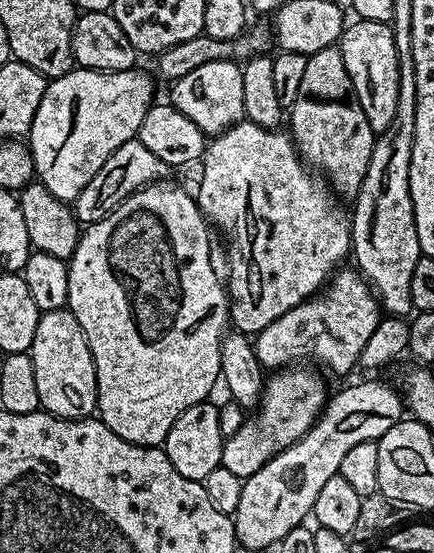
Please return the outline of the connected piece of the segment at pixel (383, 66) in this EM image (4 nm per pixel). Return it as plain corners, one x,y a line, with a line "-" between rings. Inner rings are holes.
355,19
347,23
340,47
356,98
359,99
364,115
368,118
368,125
376,134
388,130
392,118
396,115
396,94
400,90
400,66
393,27
384,22

